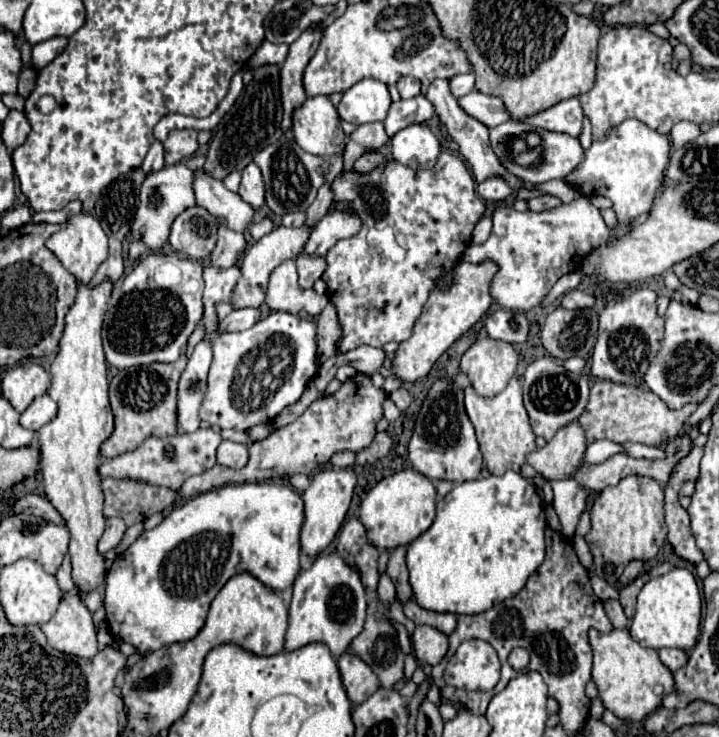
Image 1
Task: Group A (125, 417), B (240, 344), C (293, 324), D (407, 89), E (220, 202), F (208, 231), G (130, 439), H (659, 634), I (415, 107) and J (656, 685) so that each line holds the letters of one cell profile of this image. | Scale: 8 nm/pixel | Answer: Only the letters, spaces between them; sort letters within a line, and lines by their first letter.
A G
B C
D
E
F
H
I
J

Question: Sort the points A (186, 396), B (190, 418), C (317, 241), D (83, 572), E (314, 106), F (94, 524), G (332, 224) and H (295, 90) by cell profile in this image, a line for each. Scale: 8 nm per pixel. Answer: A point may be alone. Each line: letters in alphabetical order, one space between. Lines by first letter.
A B
C G
D F
E
H

